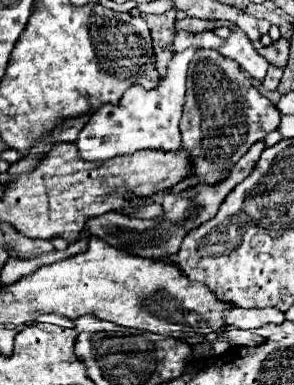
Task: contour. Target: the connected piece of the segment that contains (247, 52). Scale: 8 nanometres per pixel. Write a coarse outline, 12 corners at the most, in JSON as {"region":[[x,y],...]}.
{"region":[[233,32],[219,48],[223,56],[257,80],[269,62],[243,32]]}

